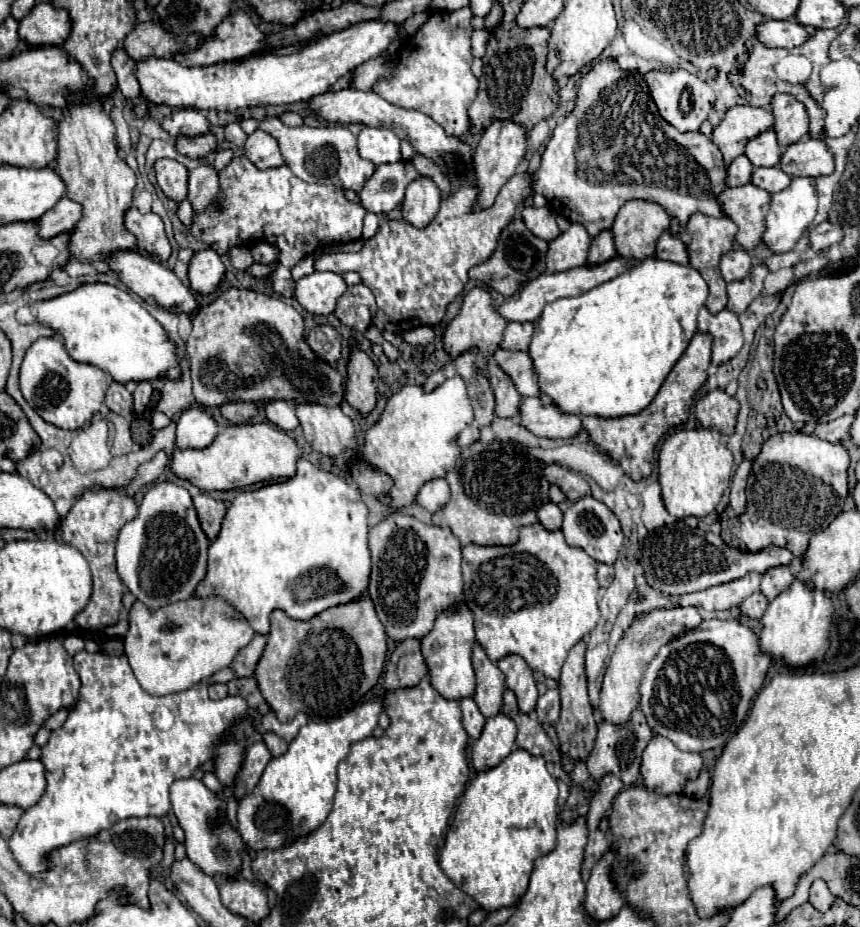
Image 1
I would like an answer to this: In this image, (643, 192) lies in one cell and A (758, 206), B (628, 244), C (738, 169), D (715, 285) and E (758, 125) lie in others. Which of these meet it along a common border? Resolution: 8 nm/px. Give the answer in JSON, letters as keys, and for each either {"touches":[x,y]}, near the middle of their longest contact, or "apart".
{"A":{"touches":[719,203]},"B":{"touches":[643,200]},"C":{"touches":[724,176]},"D":{"touches":[695,213]},"E":{"touches":[718,149]}}

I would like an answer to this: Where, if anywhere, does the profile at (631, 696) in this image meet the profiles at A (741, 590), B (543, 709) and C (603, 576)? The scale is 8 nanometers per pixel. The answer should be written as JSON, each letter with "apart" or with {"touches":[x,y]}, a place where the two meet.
{"A":{"touches":[683,606]},"B":"apart","C":"apart"}

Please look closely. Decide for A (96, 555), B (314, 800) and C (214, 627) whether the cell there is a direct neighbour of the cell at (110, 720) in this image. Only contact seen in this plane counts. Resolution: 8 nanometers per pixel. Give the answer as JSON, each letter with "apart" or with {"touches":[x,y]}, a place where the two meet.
{"A":"apart","B":{"touches":[298,731]},"C":{"touches":[150,692]}}

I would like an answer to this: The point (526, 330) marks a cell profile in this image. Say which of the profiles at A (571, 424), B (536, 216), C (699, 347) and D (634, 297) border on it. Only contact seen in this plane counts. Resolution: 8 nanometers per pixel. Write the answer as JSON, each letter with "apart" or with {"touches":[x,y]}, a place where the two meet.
{"A":"apart","B":"apart","C":"apart","D":{"touches":[531,336]}}

